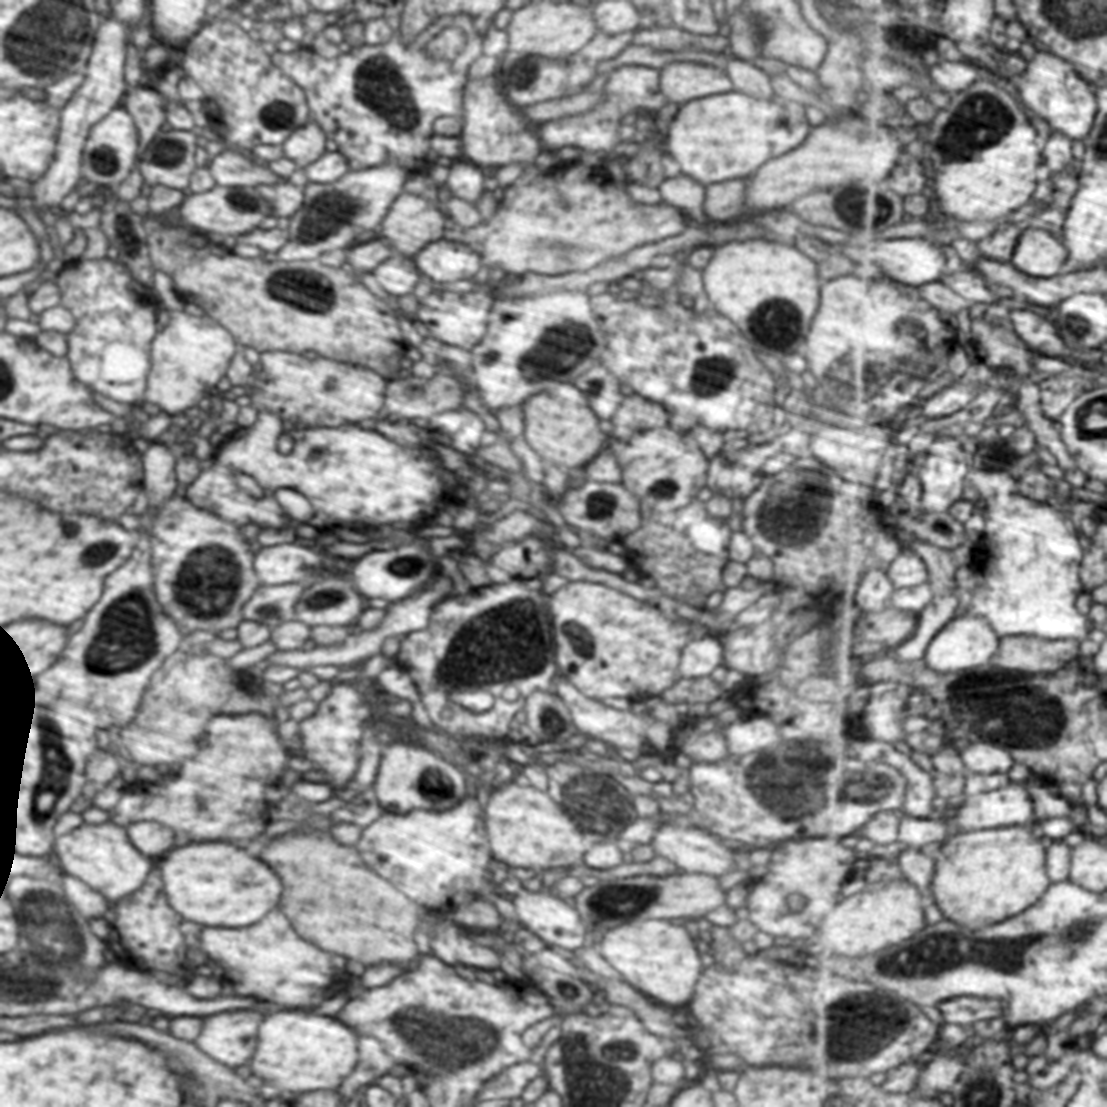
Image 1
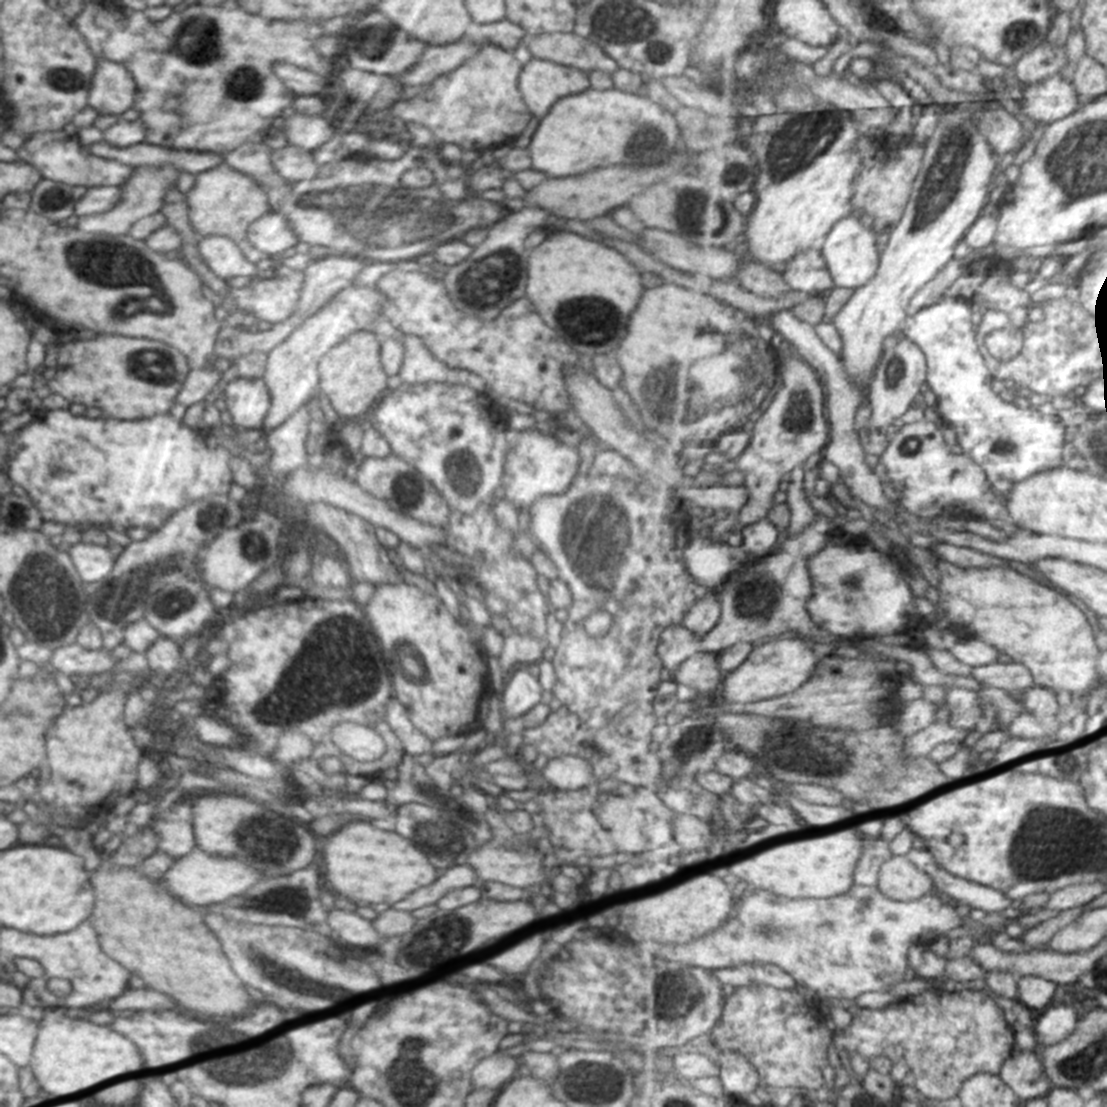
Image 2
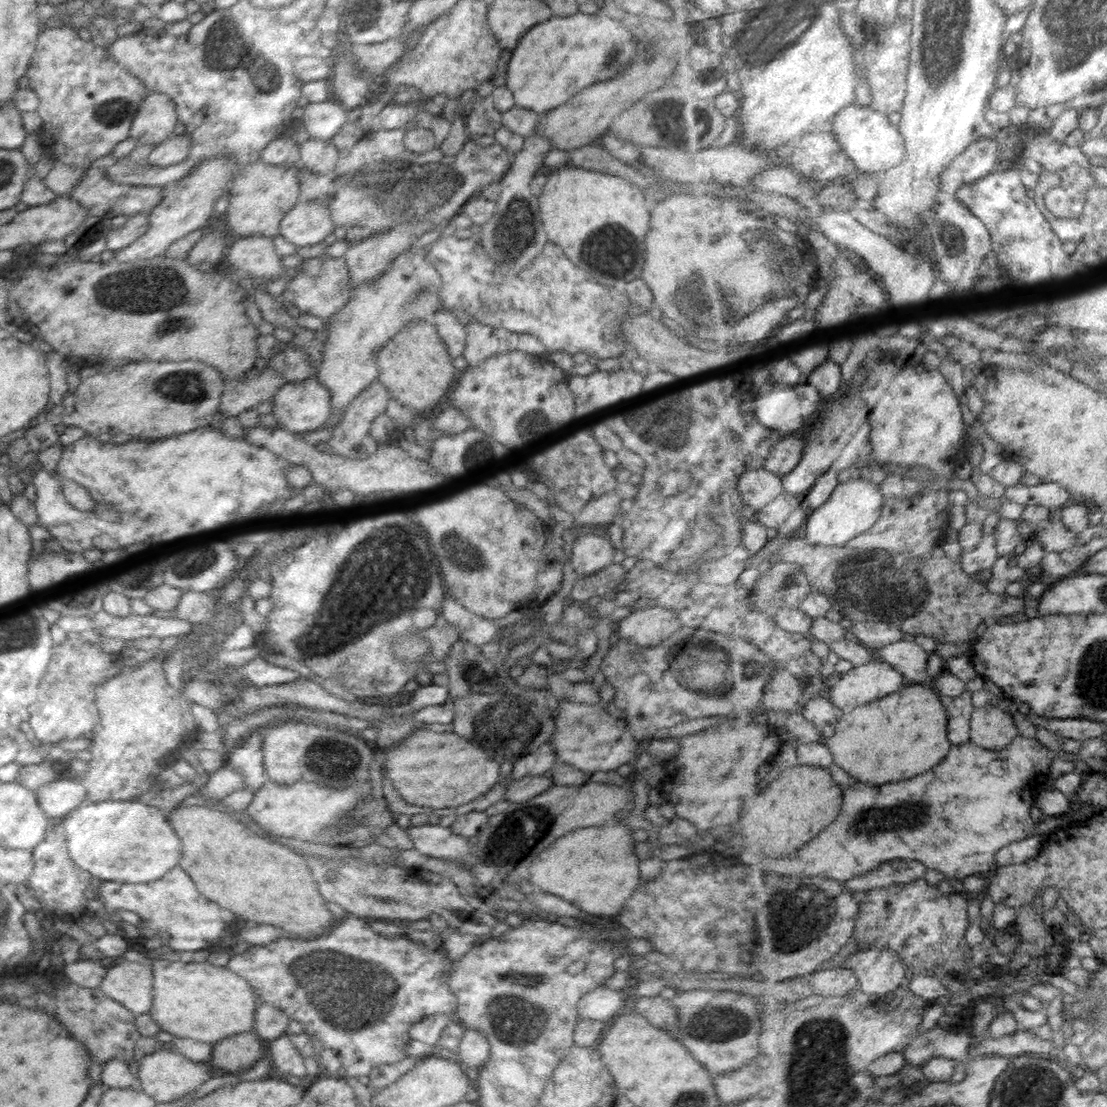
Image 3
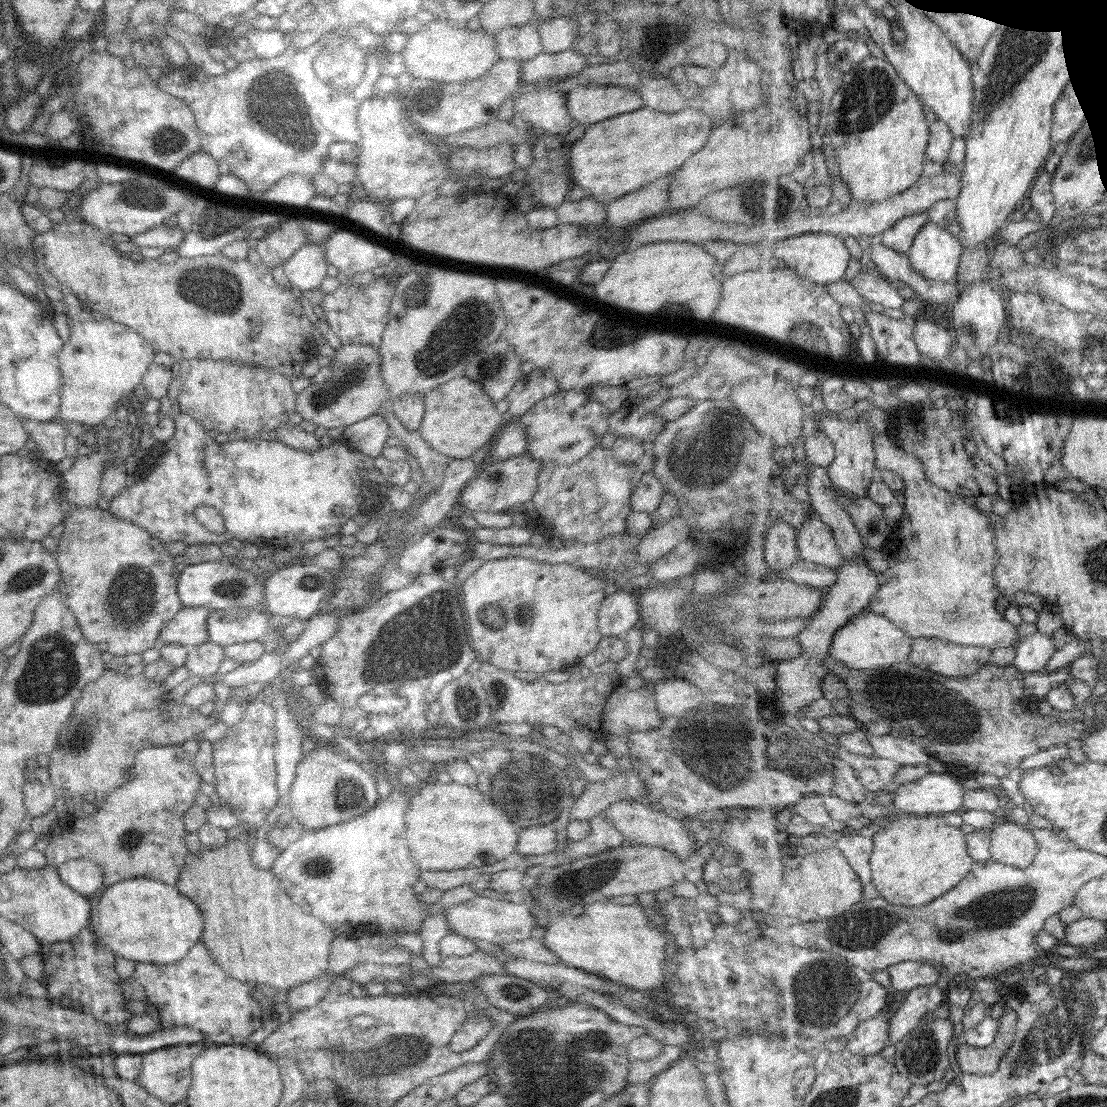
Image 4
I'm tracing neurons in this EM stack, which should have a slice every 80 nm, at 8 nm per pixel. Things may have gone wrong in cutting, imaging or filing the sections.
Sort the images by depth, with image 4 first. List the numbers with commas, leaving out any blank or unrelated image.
4, 1, 3, 2

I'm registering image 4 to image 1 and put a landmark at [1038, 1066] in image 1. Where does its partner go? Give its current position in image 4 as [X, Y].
[973, 1027]

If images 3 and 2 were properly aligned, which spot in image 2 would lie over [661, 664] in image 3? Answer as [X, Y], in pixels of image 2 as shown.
[581, 806]

